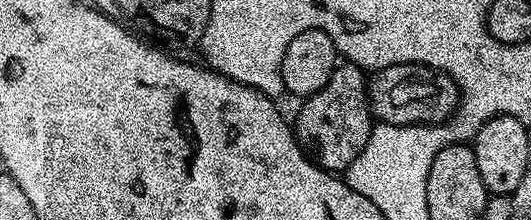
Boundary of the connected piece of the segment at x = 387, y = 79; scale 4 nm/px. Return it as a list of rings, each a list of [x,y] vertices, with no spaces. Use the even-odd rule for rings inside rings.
[[[417,62],[382,66],[368,78],[368,109],[373,119],[386,126],[431,126],[443,124],[460,104],[456,82],[443,70]]]

